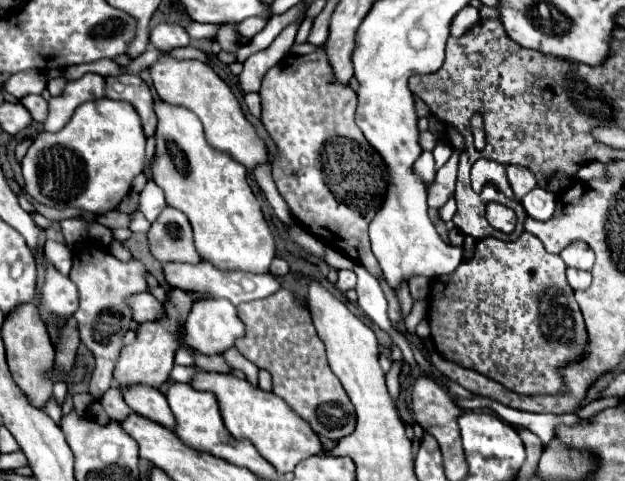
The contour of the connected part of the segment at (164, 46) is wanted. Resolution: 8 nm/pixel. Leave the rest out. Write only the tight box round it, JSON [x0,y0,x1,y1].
[150,24,190,52]

